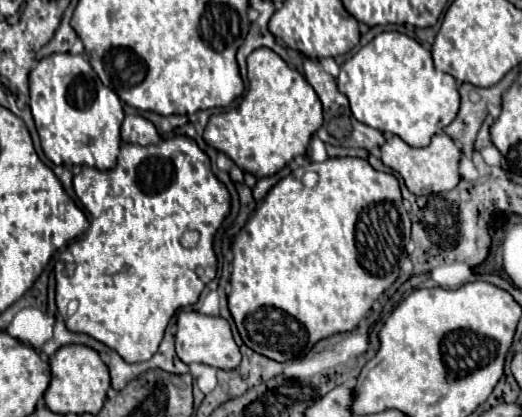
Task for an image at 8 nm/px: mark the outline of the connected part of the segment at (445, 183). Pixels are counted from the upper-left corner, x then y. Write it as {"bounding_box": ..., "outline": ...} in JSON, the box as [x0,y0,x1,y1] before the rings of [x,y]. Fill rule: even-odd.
{"bounding_box":[381,133,461,195],"outline":[[[437,133],[429,147],[423,149],[415,149],[411,145],[407,145],[403,139],[399,139],[397,135],[389,135],[385,145],[381,147],[381,161],[393,169],[395,173],[399,173],[407,185],[407,189],[413,195],[429,195],[429,193],[441,193],[441,191],[451,191],[457,187],[459,183],[459,159],[461,159],[461,149],[455,145],[455,141],[447,135],[447,133]]]}

